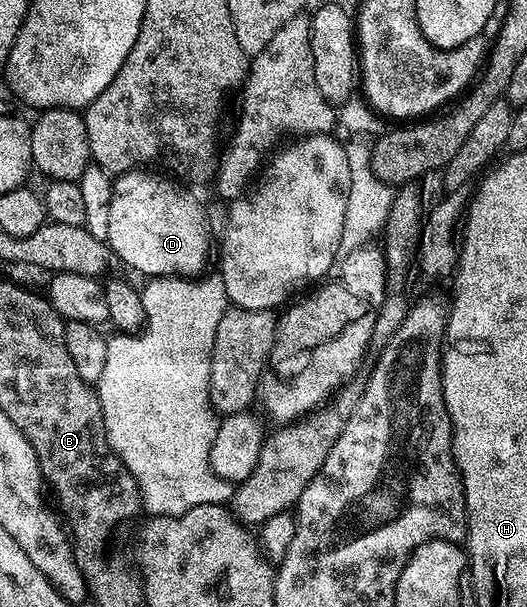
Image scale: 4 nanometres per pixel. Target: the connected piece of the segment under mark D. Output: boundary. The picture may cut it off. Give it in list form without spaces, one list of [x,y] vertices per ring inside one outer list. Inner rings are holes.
[[[131,171],[115,176],[113,182],[114,194],[112,195],[112,203],[110,204],[112,207],[112,223],[110,224],[110,236],[108,238],[111,254],[115,258],[119,257],[128,268],[135,269],[138,273],[147,273],[145,276],[150,279],[156,277],[173,277],[175,275],[201,274],[203,272],[202,267],[206,263],[206,256],[210,253],[210,237],[206,234],[206,213],[202,210],[201,203],[188,190],[181,189],[178,186],[181,184],[177,180],[171,179],[169,176],[163,175],[158,171]]]

